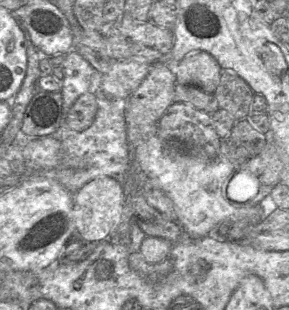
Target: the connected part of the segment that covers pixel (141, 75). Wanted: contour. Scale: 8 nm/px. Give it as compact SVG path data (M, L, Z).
M141 60L113 61L102 73L101 89L111 99L129 99L148 74L152 63Z

